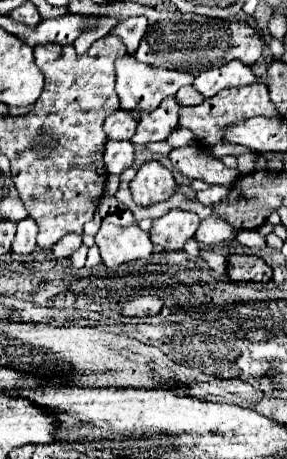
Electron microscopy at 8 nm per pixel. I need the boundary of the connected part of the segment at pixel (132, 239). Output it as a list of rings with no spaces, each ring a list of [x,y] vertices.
[[[101,225],[99,233],[95,235],[95,241],[101,251],[101,259],[107,267],[117,267],[139,259],[147,261],[153,253],[149,233],[141,231],[139,225]]]

